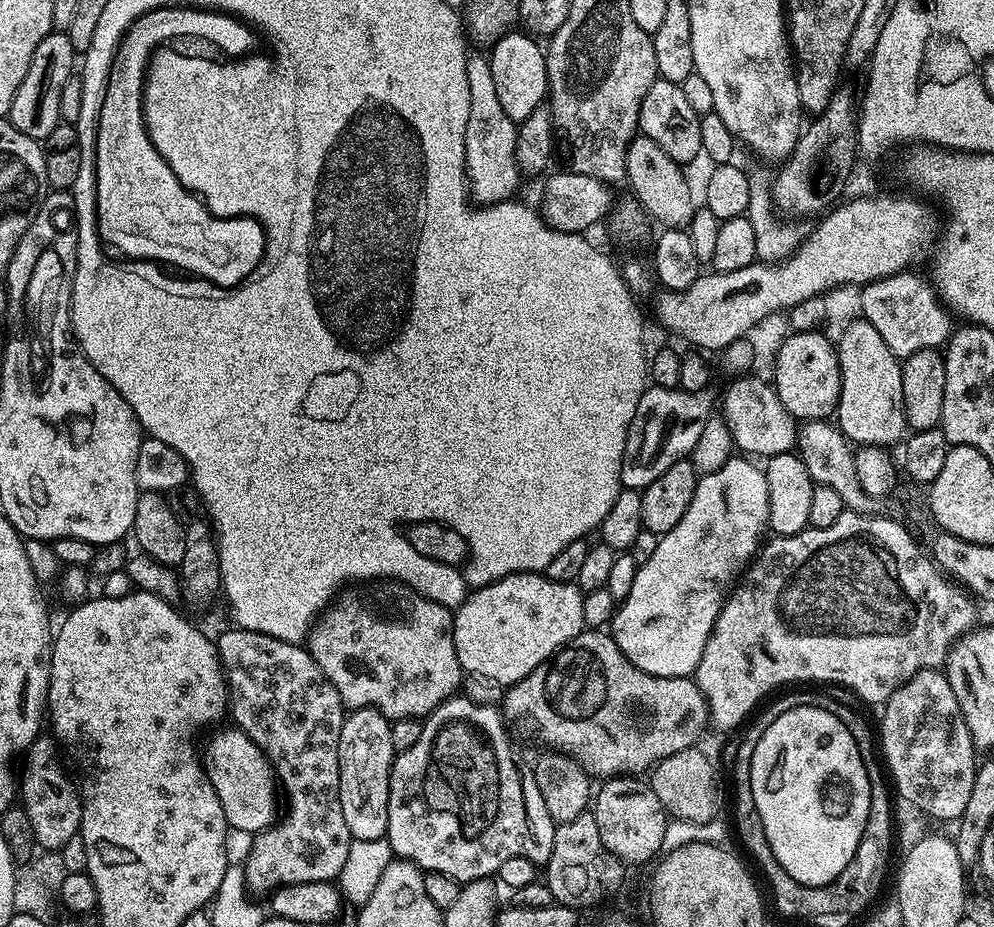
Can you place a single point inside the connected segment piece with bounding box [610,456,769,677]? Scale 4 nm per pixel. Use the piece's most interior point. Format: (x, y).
(662, 626)

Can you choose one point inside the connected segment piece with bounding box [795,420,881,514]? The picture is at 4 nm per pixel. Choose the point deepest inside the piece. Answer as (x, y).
(821, 446)

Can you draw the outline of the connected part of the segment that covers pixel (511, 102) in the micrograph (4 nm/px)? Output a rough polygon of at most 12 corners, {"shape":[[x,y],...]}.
{"shape":[[512,30],[491,45],[498,102],[517,122],[548,96],[545,49]]}

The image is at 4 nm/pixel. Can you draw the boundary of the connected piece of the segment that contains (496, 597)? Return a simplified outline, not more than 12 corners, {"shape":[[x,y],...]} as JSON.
{"shape":[[547,574],[486,584],[454,612],[456,657],[526,678],[585,631],[584,593]]}

